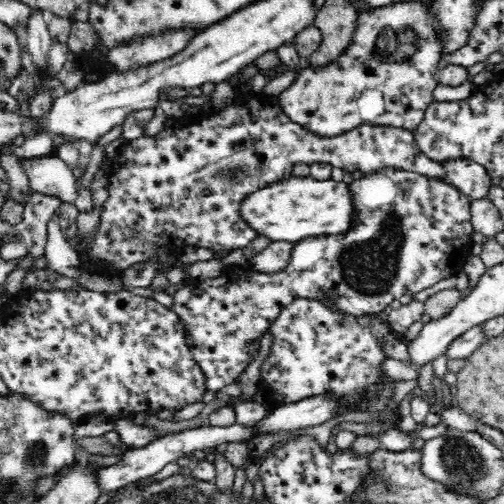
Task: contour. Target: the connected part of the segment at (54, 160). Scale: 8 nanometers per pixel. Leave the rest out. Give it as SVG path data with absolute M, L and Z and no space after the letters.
M58 156L24 157L19 162L35 192L56 195L62 202L74 204L78 196L77 178Z

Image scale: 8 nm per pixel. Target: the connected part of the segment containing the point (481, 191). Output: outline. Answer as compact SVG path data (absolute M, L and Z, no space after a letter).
M470 159L450 160L442 165L451 185L464 196L471 201L488 198L493 182L485 166Z

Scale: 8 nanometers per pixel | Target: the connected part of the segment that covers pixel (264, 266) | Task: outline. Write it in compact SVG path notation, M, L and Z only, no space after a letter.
M271 241L264 250L249 259L248 267L257 272L273 273L287 267L294 250L294 243Z

